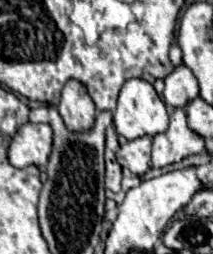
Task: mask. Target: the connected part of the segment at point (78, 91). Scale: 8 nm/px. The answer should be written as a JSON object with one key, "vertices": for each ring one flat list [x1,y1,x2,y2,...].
{"vertices":[[70,79,64,85,58,111,68,129,90,129,96,115,94,101,90,99,86,85,82,85,76,79]]}

